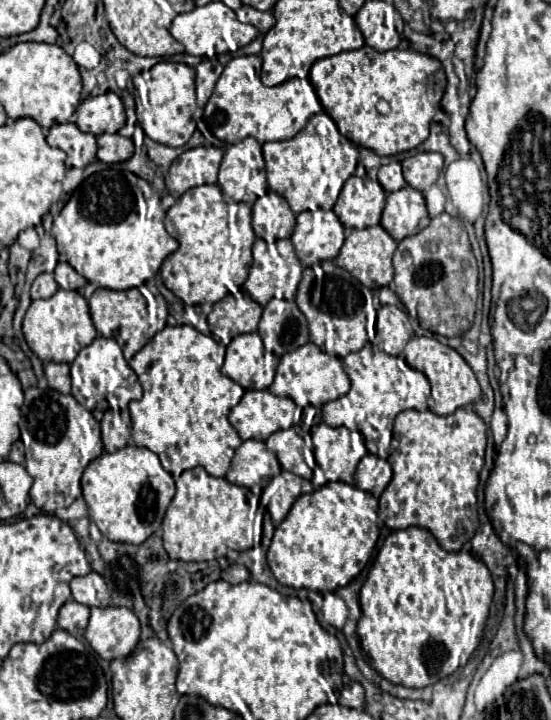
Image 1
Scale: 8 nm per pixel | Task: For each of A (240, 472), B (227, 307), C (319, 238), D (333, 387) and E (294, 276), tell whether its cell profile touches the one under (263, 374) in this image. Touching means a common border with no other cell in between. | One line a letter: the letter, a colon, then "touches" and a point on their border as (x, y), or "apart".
A: apart
B: touches (240, 334)
C: apart
D: touches (274, 374)
E: apart

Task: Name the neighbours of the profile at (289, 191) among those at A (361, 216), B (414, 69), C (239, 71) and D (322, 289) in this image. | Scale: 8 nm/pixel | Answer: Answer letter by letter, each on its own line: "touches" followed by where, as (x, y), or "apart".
A: touches (340, 190)
B: touches (339, 129)
C: touches (294, 134)
D: apart

